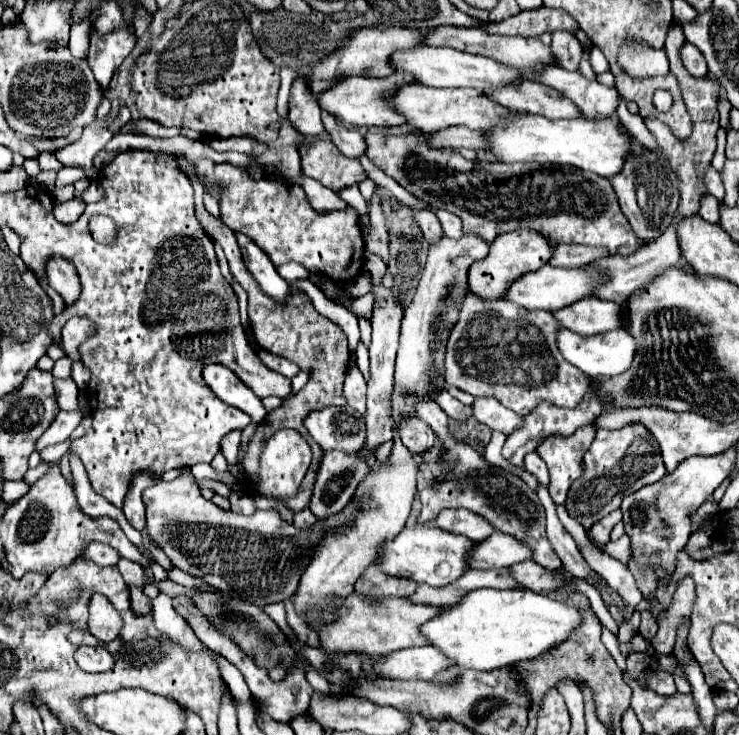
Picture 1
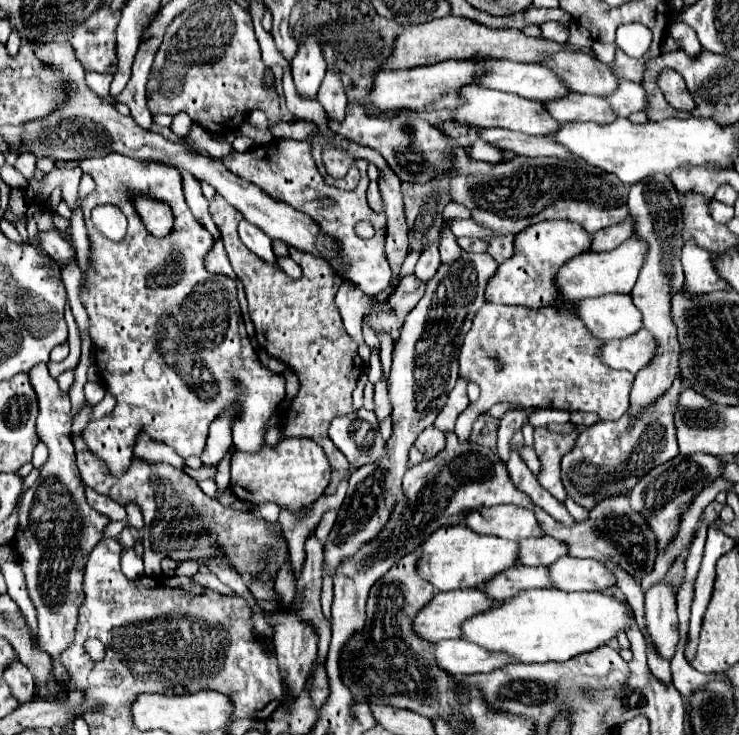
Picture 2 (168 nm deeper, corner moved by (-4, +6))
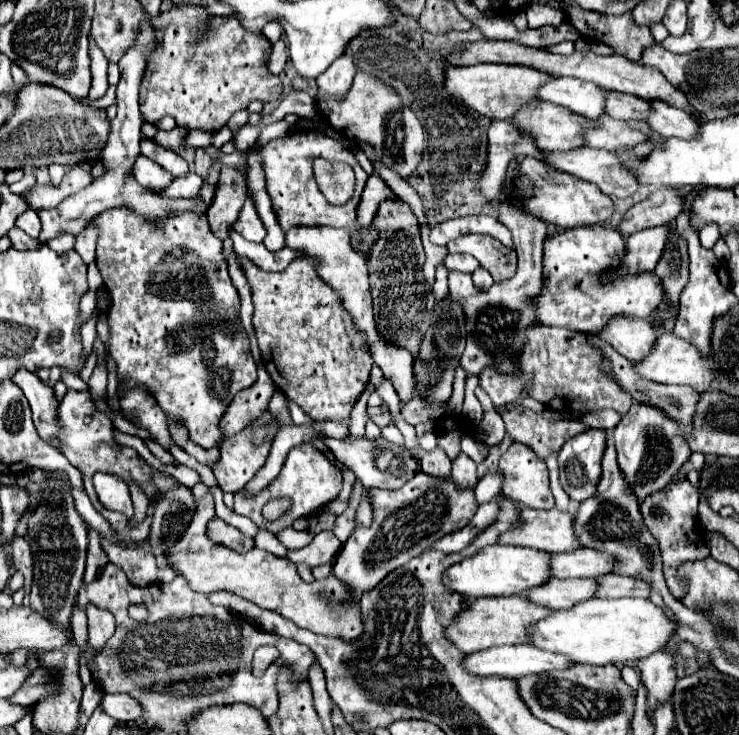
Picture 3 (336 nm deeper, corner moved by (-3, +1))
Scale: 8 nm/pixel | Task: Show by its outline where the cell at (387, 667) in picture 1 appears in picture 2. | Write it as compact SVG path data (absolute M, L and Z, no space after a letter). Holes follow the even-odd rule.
M440 640L434 646L434 658L438 668L452 676L464 676L474 672L492 672L504 664L514 662L510 656L500 652L488 652L468 640Z

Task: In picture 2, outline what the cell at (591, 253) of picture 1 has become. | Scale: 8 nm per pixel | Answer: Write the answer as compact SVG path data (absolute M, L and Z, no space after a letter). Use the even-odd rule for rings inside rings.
M630 216L622 224L602 228L592 236L590 250L592 252L608 252L608 250L616 248L618 244L622 244L626 238L630 238L632 230L634 230L634 222L632 222Z

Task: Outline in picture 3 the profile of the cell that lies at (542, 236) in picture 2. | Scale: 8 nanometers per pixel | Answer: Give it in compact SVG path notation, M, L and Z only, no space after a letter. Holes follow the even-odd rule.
M593 225L577 227L545 239L543 249L543 289L537 299L537 319L543 325L567 327L581 333L599 333L617 315L631 319L649 319L653 327L673 315L671 303L665 295L661 279L655 273L641 273L641 277L625 277L625 281L605 281L609 269L621 265L625 239L619 231Z

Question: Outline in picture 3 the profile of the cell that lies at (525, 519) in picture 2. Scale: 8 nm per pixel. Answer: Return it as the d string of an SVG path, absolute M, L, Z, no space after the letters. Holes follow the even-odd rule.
M525 509L517 529L507 531L501 537L501 545L533 547L547 553L567 553L579 549L581 543L575 537L573 519L569 511L549 509Z

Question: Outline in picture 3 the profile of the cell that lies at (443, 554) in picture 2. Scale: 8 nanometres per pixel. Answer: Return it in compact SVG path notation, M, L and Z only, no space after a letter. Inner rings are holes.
M491 545L479 551L475 557L463 559L449 567L443 575L443 583L453 591L467 595L467 599L501 597L501 595L525 595L529 589L545 585L553 575L549 569L551 555L545 551L513 545Z

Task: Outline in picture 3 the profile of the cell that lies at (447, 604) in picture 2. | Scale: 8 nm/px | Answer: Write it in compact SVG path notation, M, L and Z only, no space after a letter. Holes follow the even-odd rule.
M483 597L475 599L463 613L457 615L457 619L447 629L447 637L463 651L463 653L475 653L489 647L501 647L501 645L521 645L529 643L529 625L535 625L541 621L541 617L549 617L553 613L551 609L545 609L541 605L533 605L529 599L521 597Z

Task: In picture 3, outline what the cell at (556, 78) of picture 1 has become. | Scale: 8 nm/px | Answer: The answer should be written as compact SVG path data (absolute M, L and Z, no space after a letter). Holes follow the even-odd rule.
M651 101L651 105L655 109L651 111L647 123L655 133L663 137L681 137L681 139L693 137L693 133L697 133L697 125L701 125L701 121L693 119L689 113L679 111L675 107L667 107L661 101Z

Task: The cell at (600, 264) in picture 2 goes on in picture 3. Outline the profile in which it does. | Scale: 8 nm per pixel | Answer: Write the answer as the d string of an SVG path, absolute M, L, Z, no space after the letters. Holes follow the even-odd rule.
M661 225L661 227L633 233L627 239L627 253L623 257L623 263L617 275L623 277L631 273L641 273L641 271L653 271L669 239L669 231L671 231L669 225Z

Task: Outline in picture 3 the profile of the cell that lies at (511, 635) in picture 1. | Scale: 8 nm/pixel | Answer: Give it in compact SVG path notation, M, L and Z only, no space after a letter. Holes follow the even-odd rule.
M593 597L577 603L573 609L555 611L551 617L533 625L531 643L539 649L565 653L579 663L629 665L641 657L649 657L651 653L665 649L675 633L677 623L647 599Z

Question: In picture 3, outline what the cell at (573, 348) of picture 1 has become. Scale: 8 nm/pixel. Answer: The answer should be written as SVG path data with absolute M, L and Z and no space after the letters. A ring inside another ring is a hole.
M661 333L661 337L657 339L653 351L639 363L635 363L637 373L641 373L643 377L657 381L657 383L675 383L675 385L689 385L693 389L697 389L699 393L707 391L713 383L713 377L717 375L717 363L711 357L703 357L701 351L691 345L689 341L677 337L675 333Z

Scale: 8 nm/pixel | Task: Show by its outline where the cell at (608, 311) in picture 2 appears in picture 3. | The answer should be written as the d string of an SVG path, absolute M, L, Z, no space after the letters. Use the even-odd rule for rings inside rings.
M615 317L601 333L615 351L625 355L629 361L637 361L653 349L653 341L657 341L657 331L649 325L649 321L629 319L629 317Z

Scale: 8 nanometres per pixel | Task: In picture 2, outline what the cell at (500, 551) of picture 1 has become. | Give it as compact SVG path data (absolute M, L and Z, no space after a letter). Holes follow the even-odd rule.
M550 536L526 538L526 540L520 540L518 546L520 546L518 564L526 564L526 566L548 566L560 556L568 554L566 546Z

